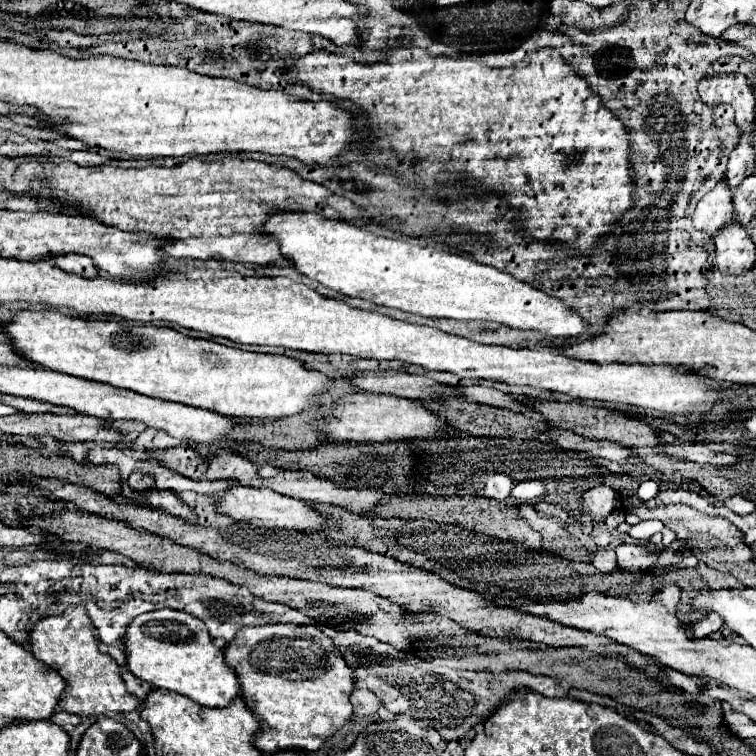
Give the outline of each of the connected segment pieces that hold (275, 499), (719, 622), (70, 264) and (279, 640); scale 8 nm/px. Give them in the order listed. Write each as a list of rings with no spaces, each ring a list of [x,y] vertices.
[[[236,485],[220,495],[216,495],[218,509],[216,513],[228,515],[238,523],[250,523],[256,527],[278,527],[278,529],[298,529],[298,531],[318,531],[326,527],[326,519],[320,517],[314,509],[310,509],[304,501],[292,499],[292,497],[280,497],[278,493],[272,493],[270,489],[254,489],[254,487],[242,487]]]
[[[708,613],[698,623],[694,623],[694,633],[696,637],[708,637],[710,633],[718,631],[722,625],[724,625],[724,619],[718,613]]]
[[[54,255],[54,263],[66,271],[66,273],[76,273],[76,275],[82,275],[82,277],[94,277],[98,275],[98,269],[96,265],[92,263],[90,257],[84,257],[84,255]]]
[[[244,625],[240,633],[226,645],[224,659],[228,667],[236,669],[238,683],[242,689],[242,699],[246,707],[260,721],[260,729],[254,735],[254,747],[262,753],[276,753],[284,749],[296,751],[316,751],[342,727],[352,715],[350,693],[354,689],[354,669],[350,669],[340,651],[324,633],[314,627],[300,625]]]

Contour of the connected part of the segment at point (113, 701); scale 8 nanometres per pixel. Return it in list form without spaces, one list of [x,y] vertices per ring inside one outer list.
[[[82,603],[68,607],[60,615],[36,621],[28,635],[28,647],[34,653],[34,657],[58,671],[60,677],[68,683],[66,693],[60,697],[60,709],[76,715],[96,717],[104,715],[106,711],[126,713],[138,707],[138,699],[130,695],[124,687],[124,681],[118,673],[118,665],[106,653],[102,653],[100,641],[96,637],[96,627],[86,615]]]

